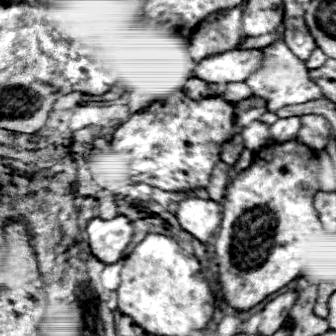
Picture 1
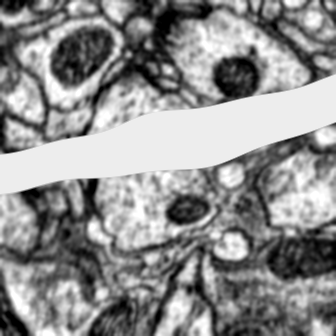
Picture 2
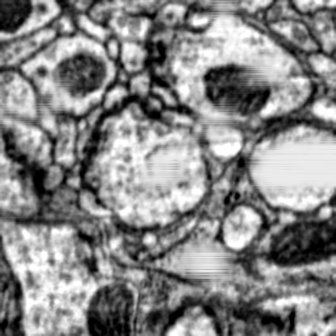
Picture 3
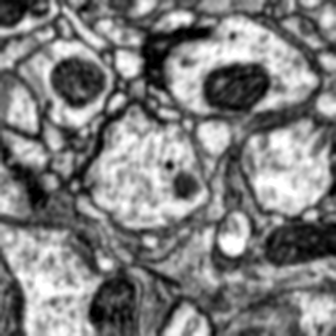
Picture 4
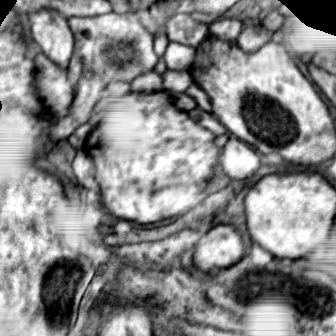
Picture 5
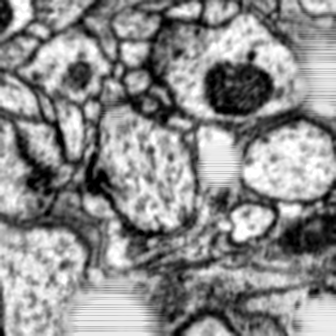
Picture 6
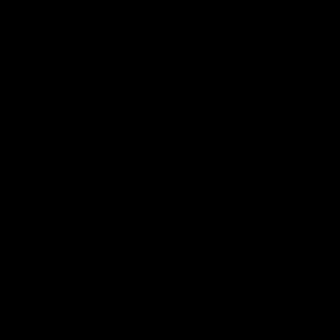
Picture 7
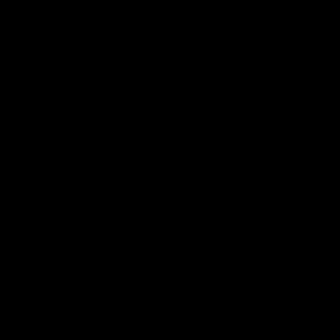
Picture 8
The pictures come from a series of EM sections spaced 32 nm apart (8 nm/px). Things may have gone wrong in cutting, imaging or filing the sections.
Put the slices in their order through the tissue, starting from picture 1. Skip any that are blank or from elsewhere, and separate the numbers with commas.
1, 6, 5, 3, 4, 2

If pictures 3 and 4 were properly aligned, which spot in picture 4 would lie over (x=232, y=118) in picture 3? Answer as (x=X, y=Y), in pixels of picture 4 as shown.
(x=221, y=112)

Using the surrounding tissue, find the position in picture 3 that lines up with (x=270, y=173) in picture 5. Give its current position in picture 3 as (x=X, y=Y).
(x=257, y=138)

